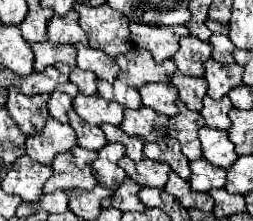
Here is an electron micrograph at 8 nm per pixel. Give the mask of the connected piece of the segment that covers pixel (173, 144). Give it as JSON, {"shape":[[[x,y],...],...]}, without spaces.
{"shape":[[[162,137],[162,139],[154,141],[154,143],[146,143],[144,145],[144,155],[148,159],[168,163],[172,167],[172,171],[176,171],[186,181],[192,175],[192,171],[188,167],[188,159],[182,155],[178,141],[172,139],[172,137]]]}

